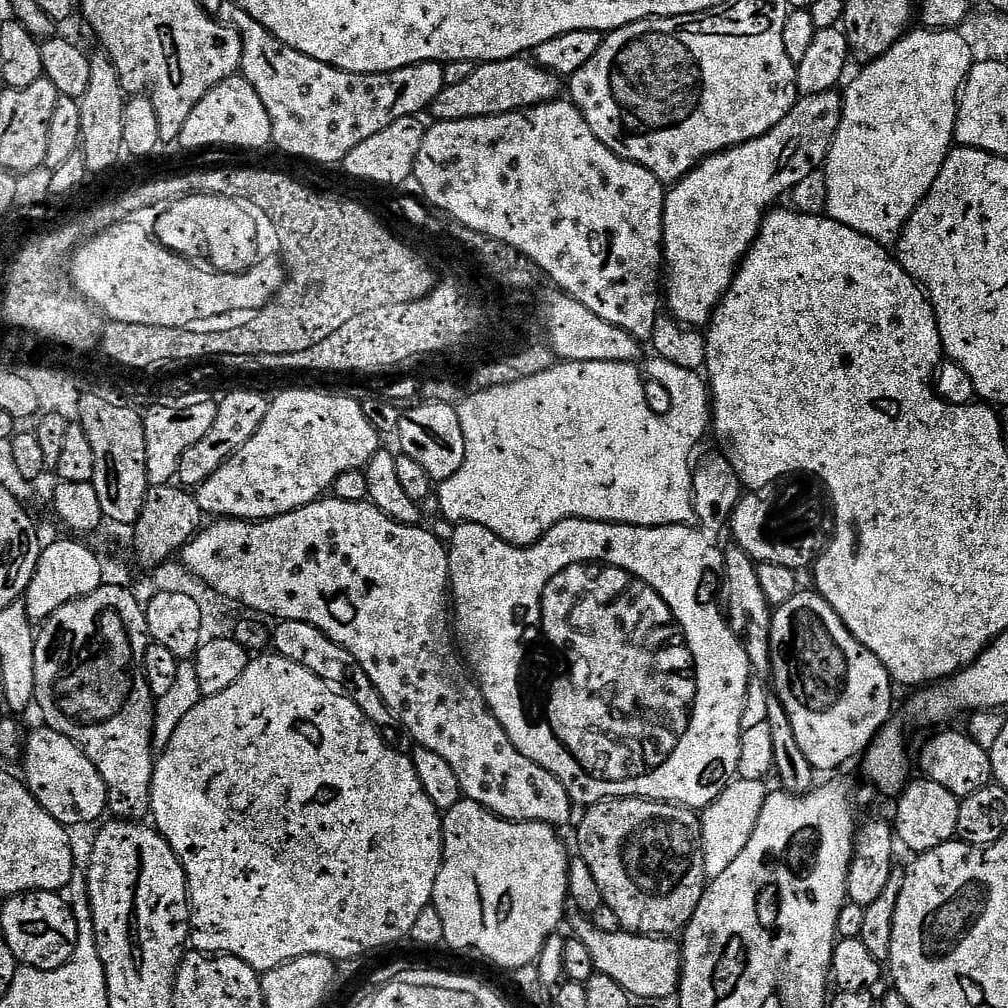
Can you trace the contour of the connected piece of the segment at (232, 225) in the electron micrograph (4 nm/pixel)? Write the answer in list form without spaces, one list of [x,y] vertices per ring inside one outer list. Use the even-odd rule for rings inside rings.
[[[194,195],[187,196],[178,200],[172,205],[165,207],[157,216],[159,216],[152,226],[152,234],[157,242],[165,248],[173,250],[176,246],[185,245],[185,239],[182,238],[182,232],[190,224],[196,222],[198,227],[204,222],[210,220],[219,223],[218,238],[210,240],[212,254],[210,260],[211,267],[215,271],[224,274],[239,274],[247,271],[256,258],[256,226],[247,213],[249,212],[239,201],[228,200],[224,197]]]

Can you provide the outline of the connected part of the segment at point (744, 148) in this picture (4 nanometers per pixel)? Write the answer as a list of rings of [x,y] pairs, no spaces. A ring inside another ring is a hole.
[[[836,90],[823,92],[822,94],[814,94],[813,96],[801,95],[797,99],[794,107],[790,110],[790,114],[786,114],[786,118],[782,118],[782,122],[778,122],[778,126],[771,128],[764,136],[760,136],[756,140],[751,140],[745,144],[739,144],[737,148],[730,148],[727,152],[720,152],[716,156],[708,157],[698,167],[693,168],[683,180],[677,180],[675,184],[671,185],[670,191],[664,198],[664,264],[666,265],[666,284],[668,280],[669,308],[667,311],[680,324],[684,326],[707,325],[718,301],[722,300],[725,293],[728,292],[728,287],[732,284],[734,271],[747,255],[753,241],[756,240],[756,233],[760,231],[762,217],[772,206],[770,204],[774,203],[779,196],[787,197],[791,193],[794,185],[802,182],[802,178],[813,175],[823,165],[828,147],[831,146],[835,132],[838,130],[841,107],[842,96]]]

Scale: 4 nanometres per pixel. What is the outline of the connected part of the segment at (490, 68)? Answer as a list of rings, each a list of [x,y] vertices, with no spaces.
[[[528,58],[515,60],[489,60],[473,67],[470,78],[457,84],[445,84],[434,98],[430,115],[433,121],[473,120],[479,116],[501,116],[546,104],[557,99],[561,81],[553,73],[541,68]]]

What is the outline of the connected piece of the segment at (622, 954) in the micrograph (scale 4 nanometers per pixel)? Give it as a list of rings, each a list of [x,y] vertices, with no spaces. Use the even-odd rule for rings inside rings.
[[[580,922],[576,936],[584,943],[597,973],[614,978],[629,996],[640,1000],[668,1000],[677,995],[680,986],[682,948],[675,939],[659,936],[637,936],[623,930],[603,932],[592,922]]]

